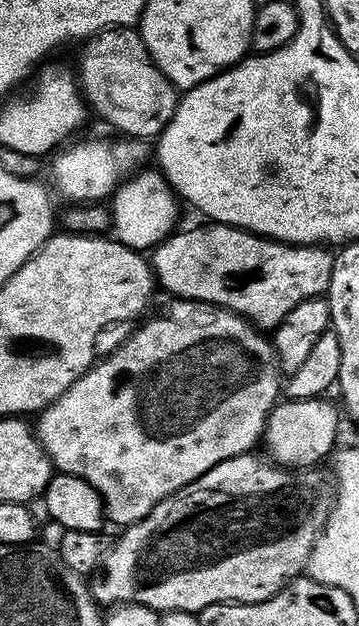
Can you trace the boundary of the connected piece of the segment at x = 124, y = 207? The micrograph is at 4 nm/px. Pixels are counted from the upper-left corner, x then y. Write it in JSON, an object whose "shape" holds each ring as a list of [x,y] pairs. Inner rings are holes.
{"shape":[[[156,168],[130,176],[120,182],[111,194],[111,229],[116,240],[138,251],[152,250],[164,237],[178,228],[179,198],[169,181]]]}

